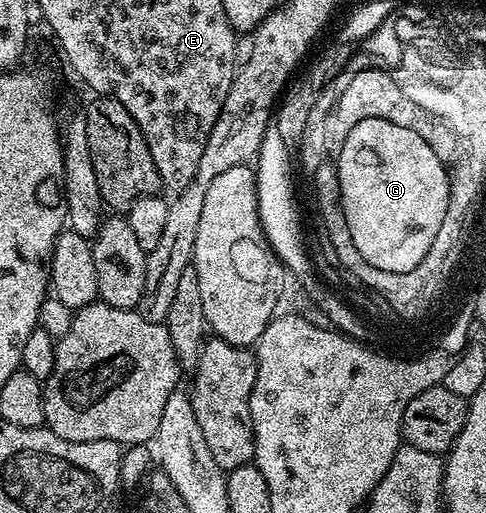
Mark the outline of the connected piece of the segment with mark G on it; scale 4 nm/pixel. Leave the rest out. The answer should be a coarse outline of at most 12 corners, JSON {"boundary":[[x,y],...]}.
{"boundary":[[359,121],[336,159],[350,239],[375,269],[426,257],[448,209],[431,145]]}

